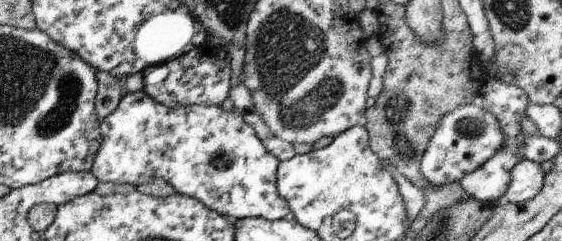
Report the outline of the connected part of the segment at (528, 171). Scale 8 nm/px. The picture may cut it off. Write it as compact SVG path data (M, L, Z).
M530 160L516 163L510 171L510 186L501 201L518 204L533 199L542 189L544 175L540 163Z

